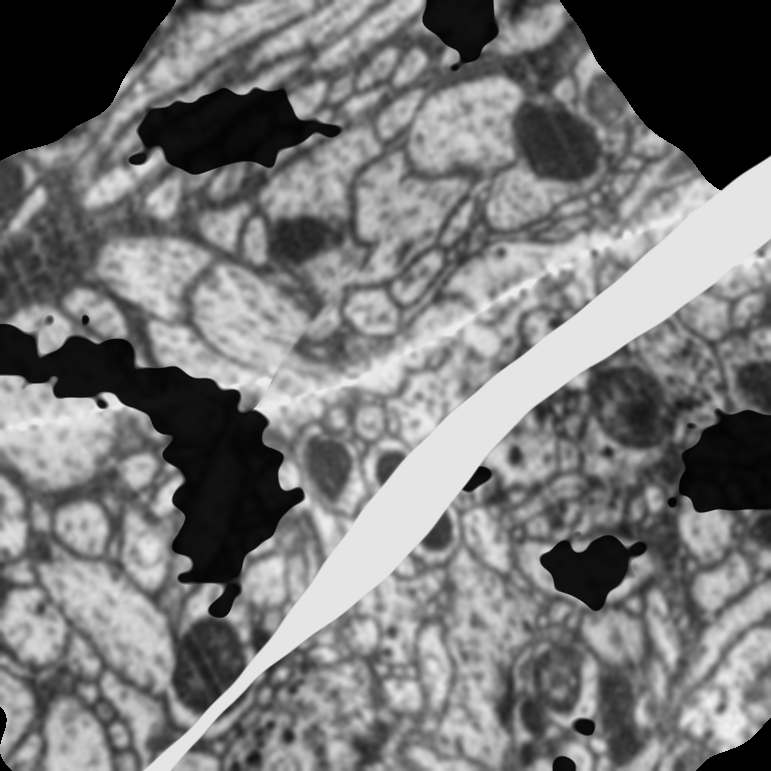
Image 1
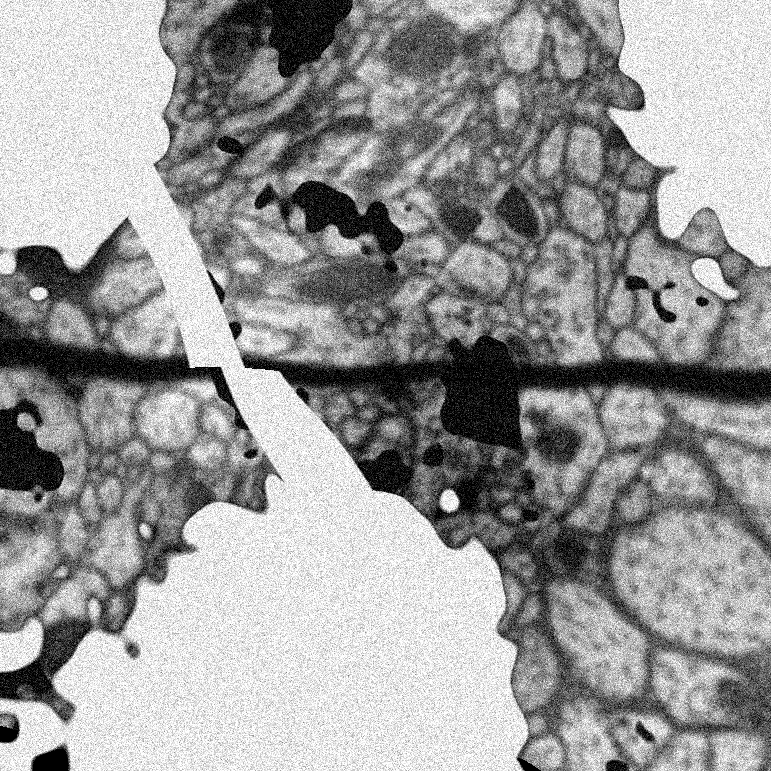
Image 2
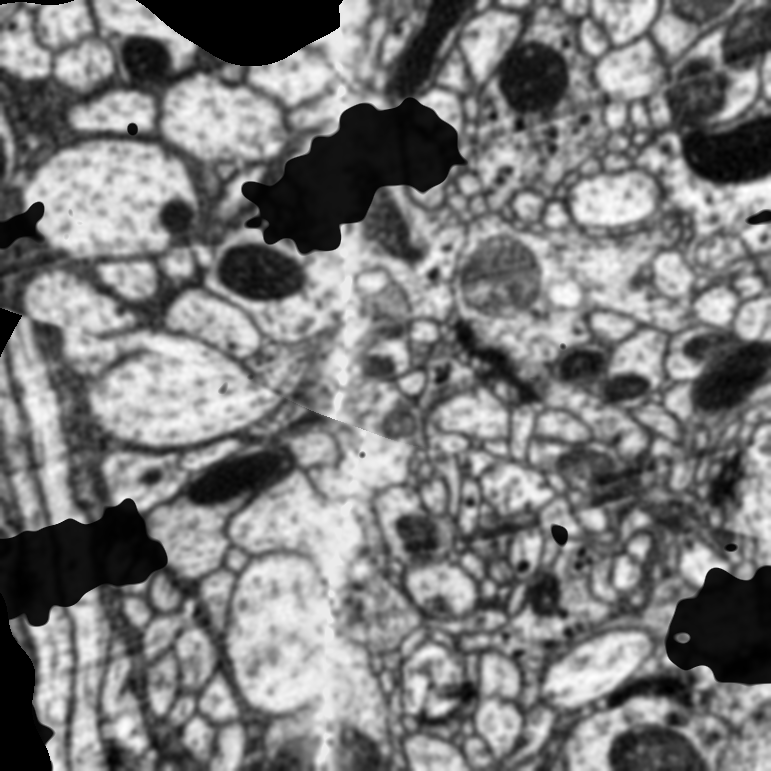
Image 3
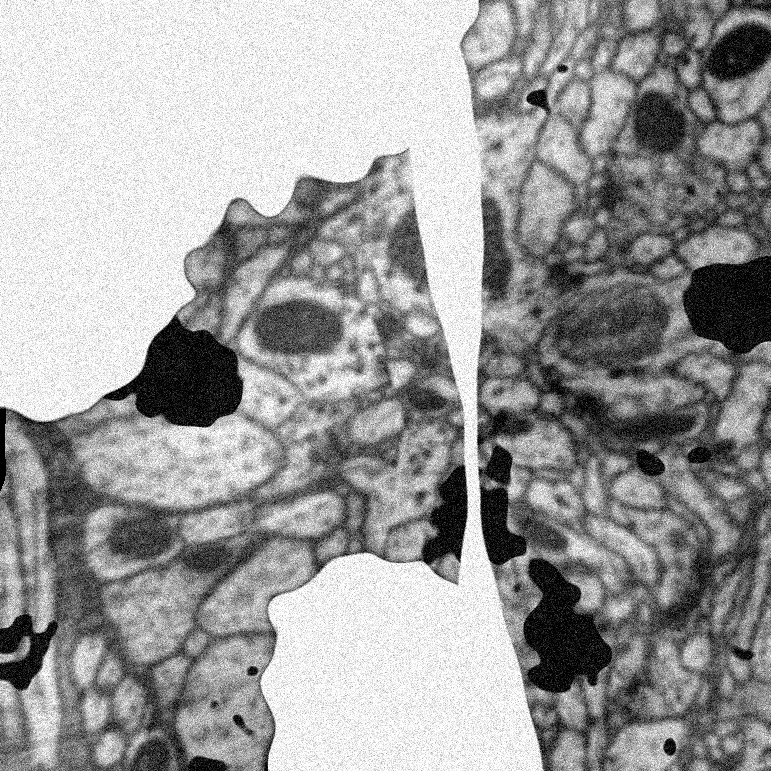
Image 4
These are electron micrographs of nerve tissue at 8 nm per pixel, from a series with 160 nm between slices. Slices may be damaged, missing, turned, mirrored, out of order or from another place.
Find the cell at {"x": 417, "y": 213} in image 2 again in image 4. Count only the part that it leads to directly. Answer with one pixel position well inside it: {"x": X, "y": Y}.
{"x": 642, "y": 560}

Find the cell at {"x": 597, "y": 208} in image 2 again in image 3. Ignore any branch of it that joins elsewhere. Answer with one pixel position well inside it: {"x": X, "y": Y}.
{"x": 410, "y": 532}

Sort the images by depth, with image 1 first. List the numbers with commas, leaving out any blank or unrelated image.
1, 3, 4, 2

